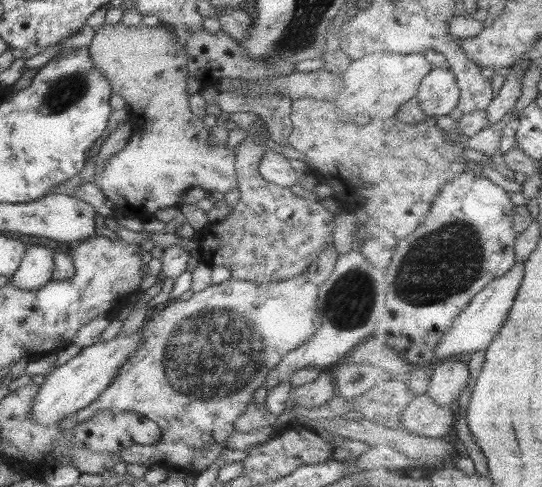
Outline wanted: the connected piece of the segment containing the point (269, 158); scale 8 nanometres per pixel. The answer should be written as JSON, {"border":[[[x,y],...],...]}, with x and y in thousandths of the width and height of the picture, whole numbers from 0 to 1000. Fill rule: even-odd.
{"border":[[[498,306],[476,329],[474,349],[483,368],[515,386],[535,386],[550,376],[548,339]]]}

